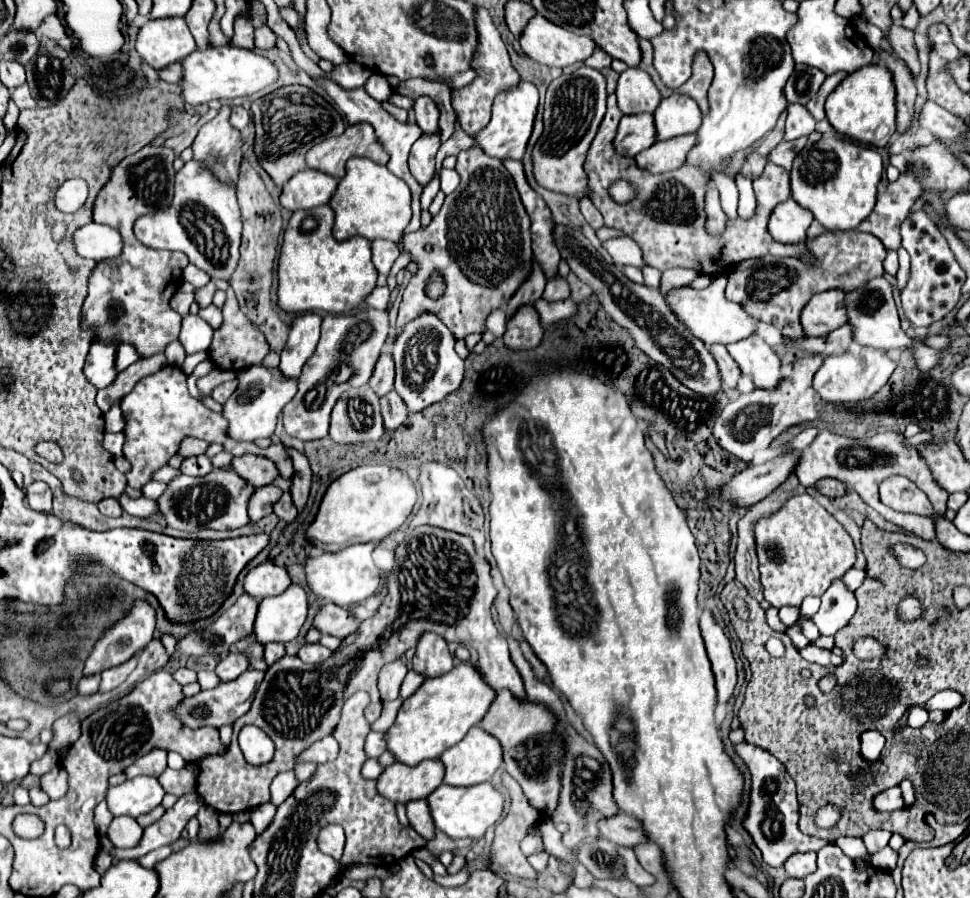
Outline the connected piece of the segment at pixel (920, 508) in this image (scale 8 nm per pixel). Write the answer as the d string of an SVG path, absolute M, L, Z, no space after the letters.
M890 476L880 484L880 500L900 512L932 512L924 492L904 476Z

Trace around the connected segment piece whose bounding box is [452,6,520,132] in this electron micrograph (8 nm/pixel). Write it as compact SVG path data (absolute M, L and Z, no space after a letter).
M480 6L476 8L476 14L478 14L476 24L480 28L480 48L476 50L476 58L472 60L472 68L478 72L478 76L466 88L452 90L452 104L458 114L458 122L466 132L480 132L482 128L486 128L492 118L492 102L494 102L496 94L516 88L520 84L520 76L510 64L510 56L506 52L506 46L498 34L496 26L492 24L492 18Z

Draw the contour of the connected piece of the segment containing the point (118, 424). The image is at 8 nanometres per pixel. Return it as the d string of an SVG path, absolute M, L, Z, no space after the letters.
M120 400L115 402L111 409L104 414L106 432L122 432L124 417L120 409Z

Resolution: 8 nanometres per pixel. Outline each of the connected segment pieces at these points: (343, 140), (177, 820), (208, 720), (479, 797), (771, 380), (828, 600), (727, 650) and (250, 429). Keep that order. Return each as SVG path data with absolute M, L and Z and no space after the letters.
M354 124L344 130L342 136L328 138L316 146L312 146L306 154L306 164L312 170L330 174L334 178L344 176L344 166L350 158L371 156L374 162L384 166L390 156L376 140L370 124Z
M192 792L188 796L180 796L178 802L170 810L166 810L166 814L158 822L154 822L152 826L148 826L144 830L144 840L140 842L140 848L114 848L110 855L119 860L136 859L148 854L150 850L176 842L180 838L186 822L192 816L196 816L200 804L202 804L202 800L196 792Z
M248 668L246 672L242 672L236 680L228 682L228 684L218 684L216 688L212 690L202 690L190 698L182 698L178 704L176 704L176 716L178 720L188 726L188 728L200 728L200 726L214 726L214 728L220 728L224 724L234 724L240 716L244 716L248 710L250 710L250 704L252 704L252 698L256 694L256 688L258 684L262 682L264 678L264 672L262 670L254 670L254 668Z
M490 782L468 786L468 788L456 788L456 786L442 784L426 798L426 802L430 806L434 826L440 832L444 832L452 840L458 840L458 838L474 838L476 840L476 838L482 838L486 828L492 826L500 818L504 798Z
M750 334L748 338L728 344L726 348L740 370L754 376L754 386L774 388L780 382L780 360L758 334Z
M836 580L828 592L822 596L822 606L820 610L810 618L822 636L834 636L856 612L856 598L850 590L844 588L840 580Z
M704 608L702 616L700 616L700 630L702 630L708 658L712 662L712 672L714 672L716 690L718 690L718 702L726 704L732 698L732 692L736 686L736 662L732 656L730 640L708 608Z
M264 366L244 368L236 392L228 398L222 410L222 416L228 420L226 436L230 436L236 442L254 442L256 438L270 438L274 434L278 414L282 412L284 404L292 400L294 394L296 394L296 380L284 380L284 376L280 376L278 370L270 372Z

